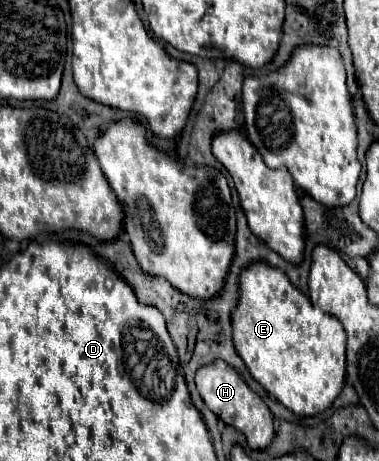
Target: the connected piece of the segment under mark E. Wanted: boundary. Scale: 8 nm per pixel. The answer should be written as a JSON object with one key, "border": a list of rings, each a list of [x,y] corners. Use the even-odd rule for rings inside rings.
{"border":[[[255,262],[255,266],[247,266],[247,270],[239,274],[239,302],[231,314],[231,324],[235,350],[241,354],[251,376],[293,414],[315,416],[327,410],[339,396],[346,378],[345,330],[335,316],[313,308],[311,300],[289,282],[283,270]]]}

